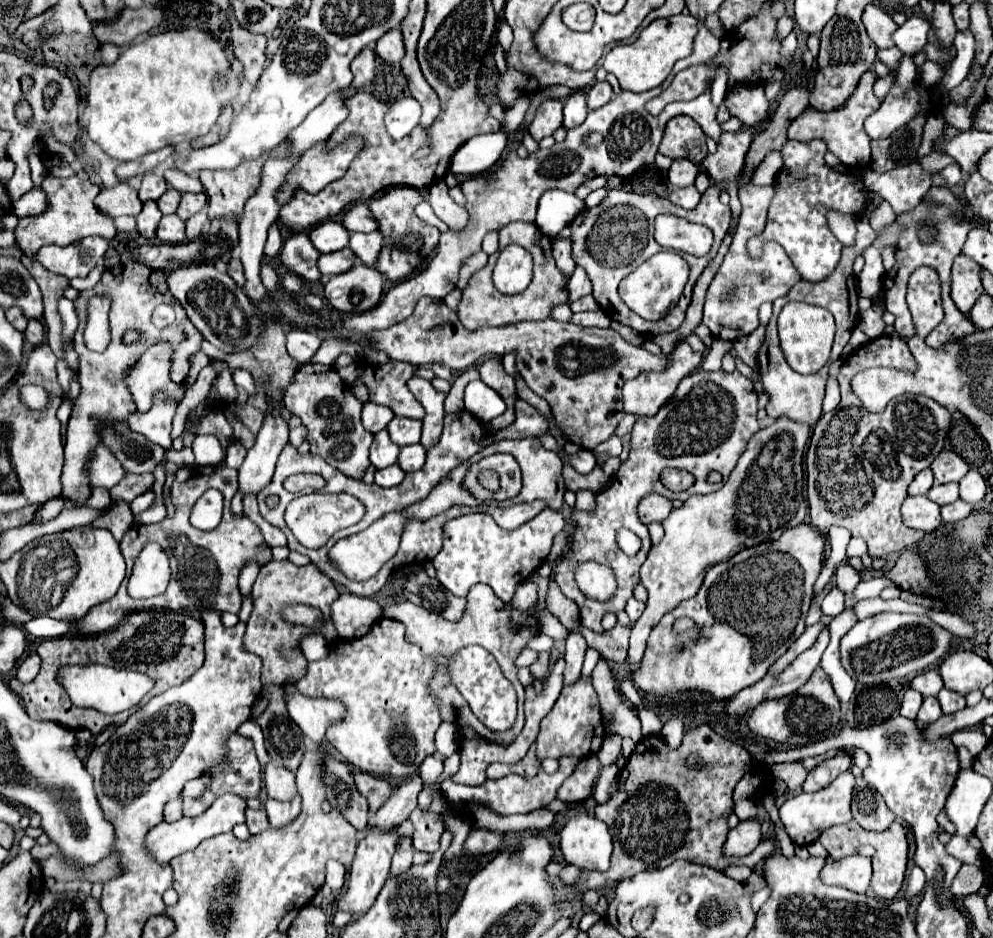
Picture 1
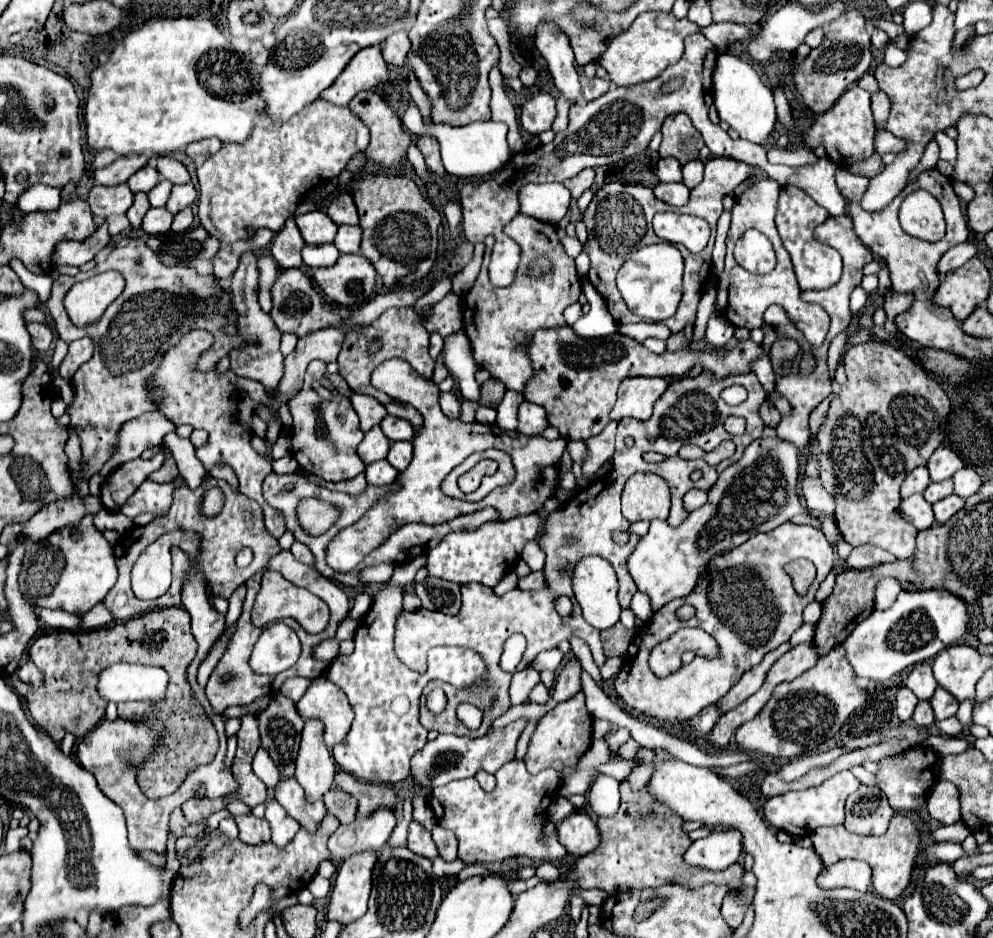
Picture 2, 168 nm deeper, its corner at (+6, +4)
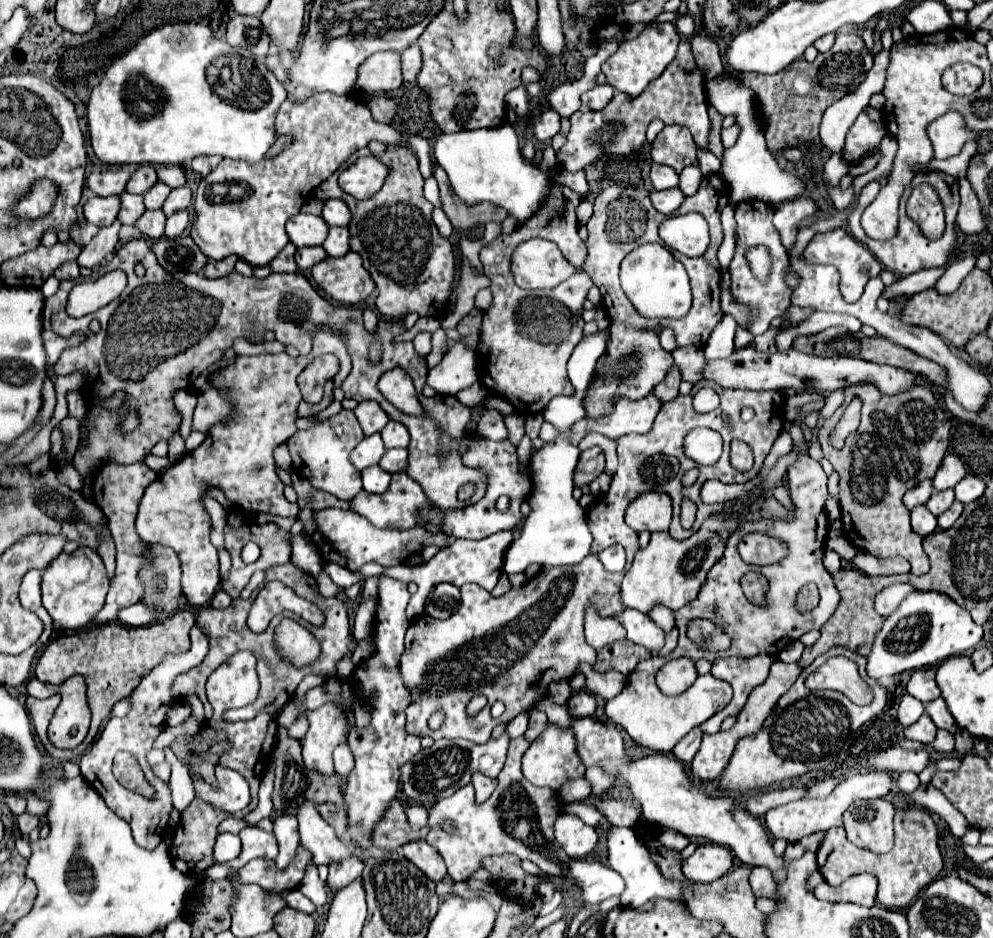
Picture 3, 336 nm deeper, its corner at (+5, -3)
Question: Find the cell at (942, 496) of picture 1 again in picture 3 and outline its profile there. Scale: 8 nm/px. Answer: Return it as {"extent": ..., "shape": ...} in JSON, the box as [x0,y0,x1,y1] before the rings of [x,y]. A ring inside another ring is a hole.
{"extent":[925,490,955,516],"shape":[[[943,490],[943,492],[933,492],[933,496],[929,498],[929,502],[925,504],[935,516],[943,514],[951,504],[955,502],[953,498],[953,490]]]}

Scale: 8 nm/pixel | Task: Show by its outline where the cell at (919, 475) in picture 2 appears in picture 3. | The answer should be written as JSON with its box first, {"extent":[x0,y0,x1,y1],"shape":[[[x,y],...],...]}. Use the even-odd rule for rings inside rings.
{"extent":[903,478,933,510],"shape":[[[927,478],[927,480],[919,482],[915,488],[911,488],[911,490],[905,492],[903,504],[905,504],[909,510],[915,508],[915,506],[921,506],[921,504],[925,504],[925,502],[931,498],[931,492],[933,492],[933,486],[931,486],[931,480]]]}

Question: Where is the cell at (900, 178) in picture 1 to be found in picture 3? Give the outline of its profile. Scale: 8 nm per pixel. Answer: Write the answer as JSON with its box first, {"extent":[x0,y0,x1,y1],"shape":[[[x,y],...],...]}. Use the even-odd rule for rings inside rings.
{"extent":[927,112,977,160],"shape":[[[949,112],[947,116],[941,116],[941,120],[931,122],[931,128],[927,134],[933,142],[933,150],[935,150],[937,160],[951,158],[951,156],[959,154],[959,150],[963,148],[963,144],[967,140],[977,138],[975,132],[965,128],[963,118],[953,112]]]}

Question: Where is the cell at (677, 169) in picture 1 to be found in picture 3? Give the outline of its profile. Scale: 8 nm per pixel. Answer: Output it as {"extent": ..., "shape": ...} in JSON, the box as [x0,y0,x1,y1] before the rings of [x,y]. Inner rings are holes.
{"extent":[651,164,679,190],"shape":[[[653,164],[651,166],[651,182],[653,182],[655,190],[669,190],[679,184],[679,174],[671,166]]]}

